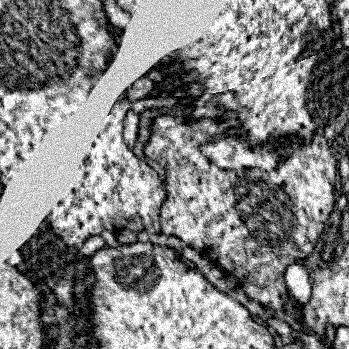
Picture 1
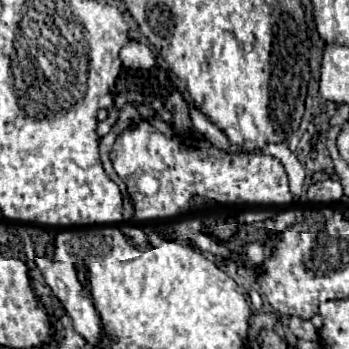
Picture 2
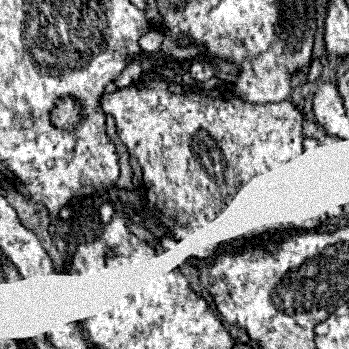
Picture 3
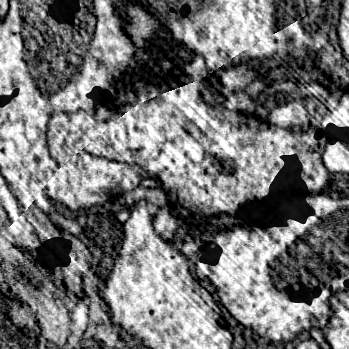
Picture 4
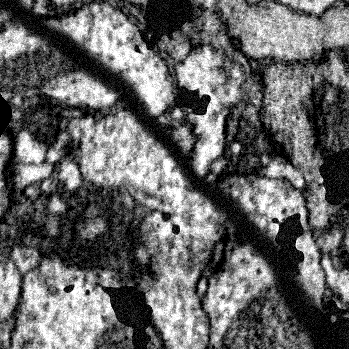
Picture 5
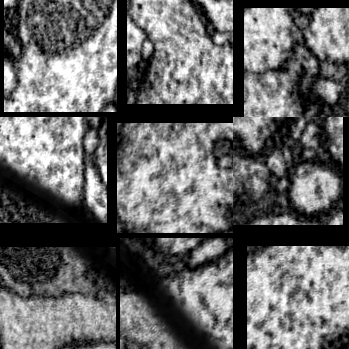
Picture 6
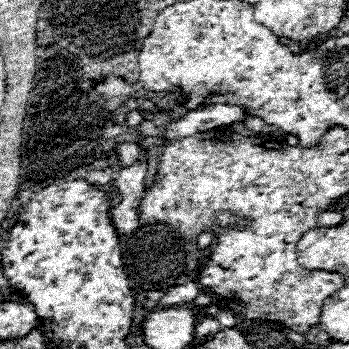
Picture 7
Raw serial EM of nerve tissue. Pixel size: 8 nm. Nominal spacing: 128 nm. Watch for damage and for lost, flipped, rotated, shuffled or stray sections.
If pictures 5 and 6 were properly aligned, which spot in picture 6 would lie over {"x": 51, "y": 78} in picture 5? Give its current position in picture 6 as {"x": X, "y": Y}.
{"x": 330, "y": 255}

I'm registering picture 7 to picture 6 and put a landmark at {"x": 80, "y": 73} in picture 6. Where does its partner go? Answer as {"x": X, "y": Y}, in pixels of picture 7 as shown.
{"x": 281, "y": 84}

